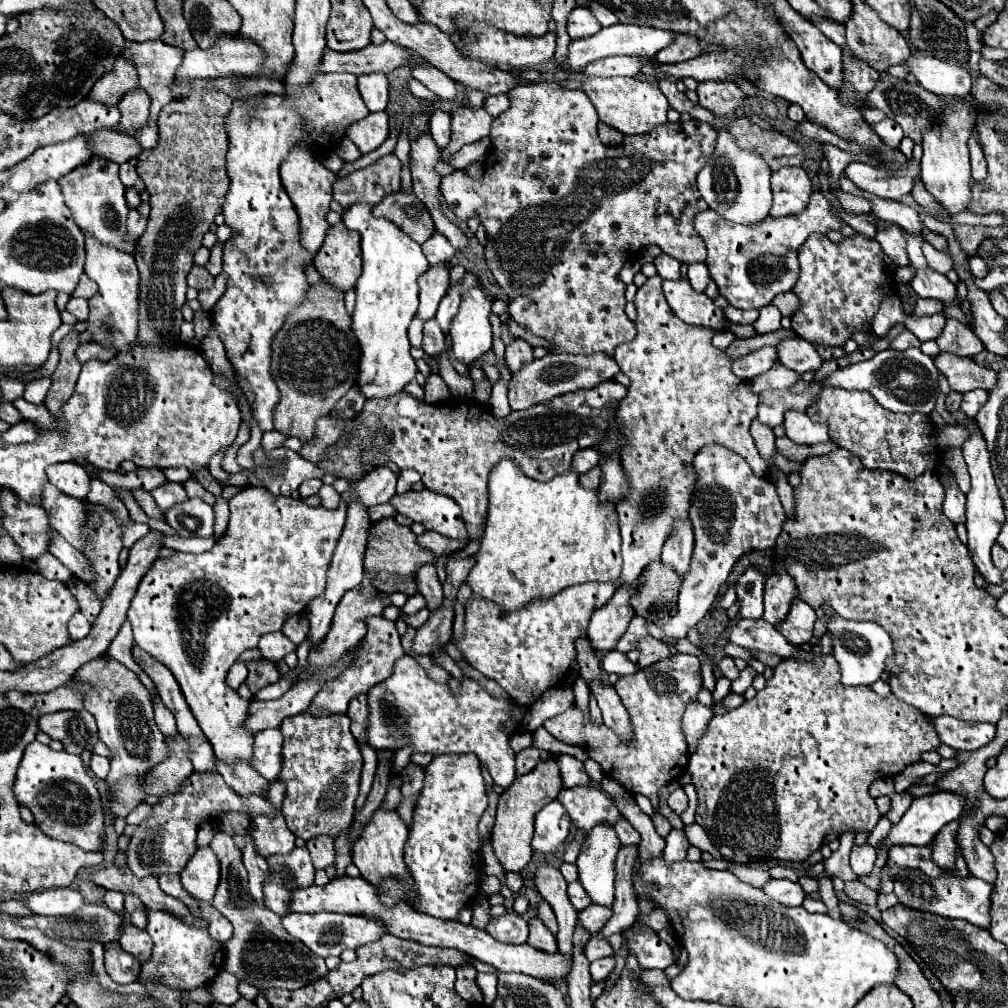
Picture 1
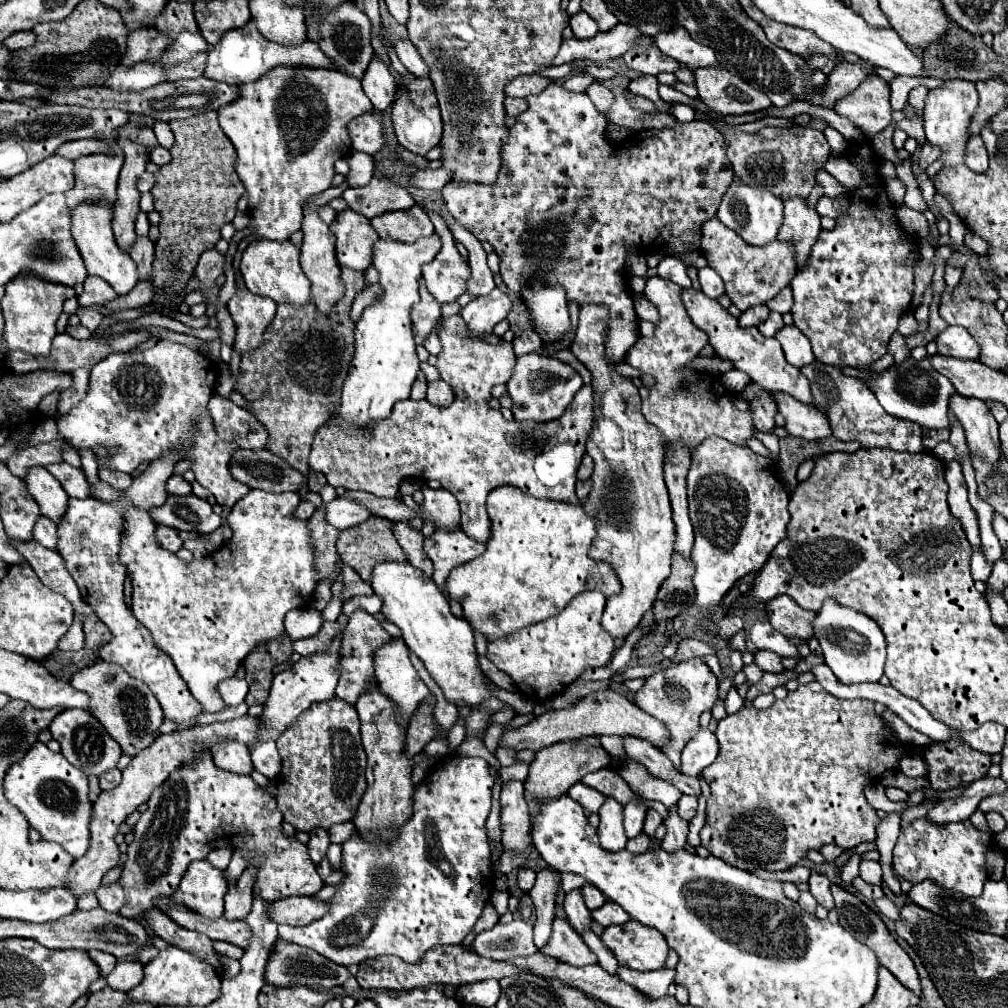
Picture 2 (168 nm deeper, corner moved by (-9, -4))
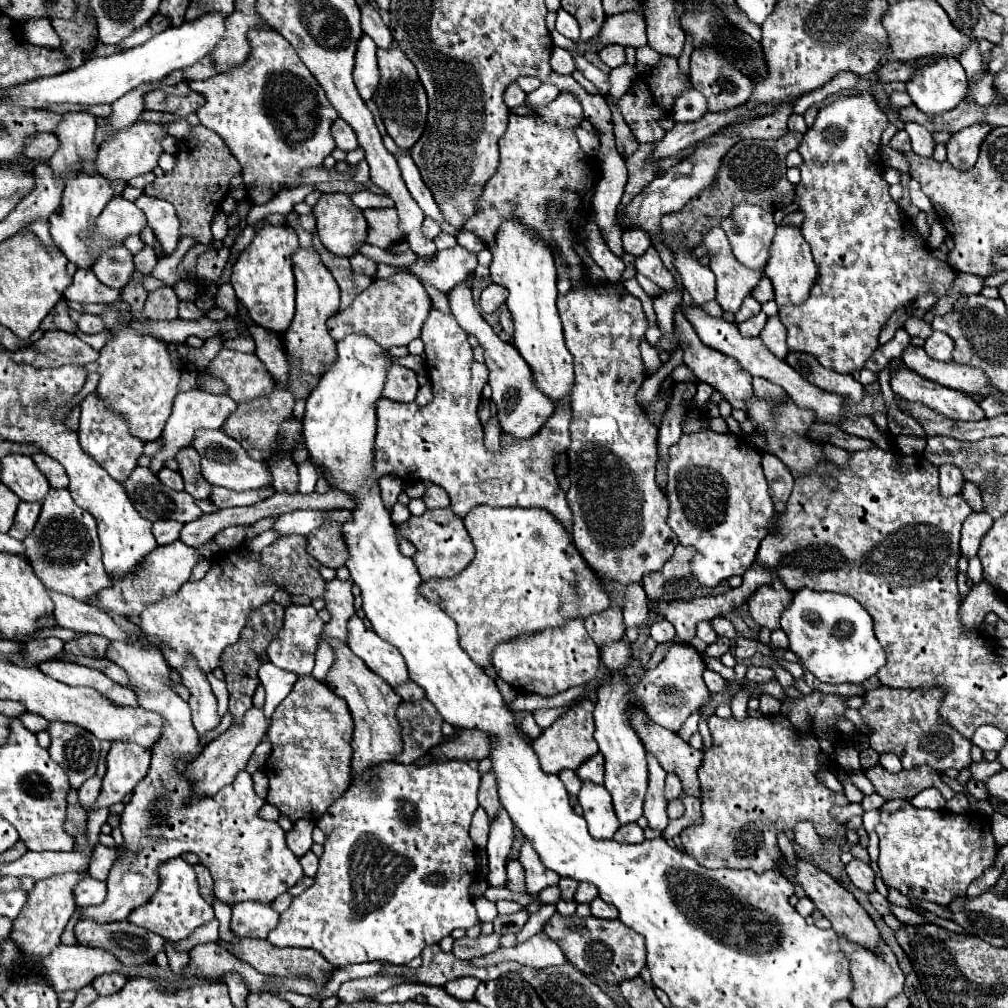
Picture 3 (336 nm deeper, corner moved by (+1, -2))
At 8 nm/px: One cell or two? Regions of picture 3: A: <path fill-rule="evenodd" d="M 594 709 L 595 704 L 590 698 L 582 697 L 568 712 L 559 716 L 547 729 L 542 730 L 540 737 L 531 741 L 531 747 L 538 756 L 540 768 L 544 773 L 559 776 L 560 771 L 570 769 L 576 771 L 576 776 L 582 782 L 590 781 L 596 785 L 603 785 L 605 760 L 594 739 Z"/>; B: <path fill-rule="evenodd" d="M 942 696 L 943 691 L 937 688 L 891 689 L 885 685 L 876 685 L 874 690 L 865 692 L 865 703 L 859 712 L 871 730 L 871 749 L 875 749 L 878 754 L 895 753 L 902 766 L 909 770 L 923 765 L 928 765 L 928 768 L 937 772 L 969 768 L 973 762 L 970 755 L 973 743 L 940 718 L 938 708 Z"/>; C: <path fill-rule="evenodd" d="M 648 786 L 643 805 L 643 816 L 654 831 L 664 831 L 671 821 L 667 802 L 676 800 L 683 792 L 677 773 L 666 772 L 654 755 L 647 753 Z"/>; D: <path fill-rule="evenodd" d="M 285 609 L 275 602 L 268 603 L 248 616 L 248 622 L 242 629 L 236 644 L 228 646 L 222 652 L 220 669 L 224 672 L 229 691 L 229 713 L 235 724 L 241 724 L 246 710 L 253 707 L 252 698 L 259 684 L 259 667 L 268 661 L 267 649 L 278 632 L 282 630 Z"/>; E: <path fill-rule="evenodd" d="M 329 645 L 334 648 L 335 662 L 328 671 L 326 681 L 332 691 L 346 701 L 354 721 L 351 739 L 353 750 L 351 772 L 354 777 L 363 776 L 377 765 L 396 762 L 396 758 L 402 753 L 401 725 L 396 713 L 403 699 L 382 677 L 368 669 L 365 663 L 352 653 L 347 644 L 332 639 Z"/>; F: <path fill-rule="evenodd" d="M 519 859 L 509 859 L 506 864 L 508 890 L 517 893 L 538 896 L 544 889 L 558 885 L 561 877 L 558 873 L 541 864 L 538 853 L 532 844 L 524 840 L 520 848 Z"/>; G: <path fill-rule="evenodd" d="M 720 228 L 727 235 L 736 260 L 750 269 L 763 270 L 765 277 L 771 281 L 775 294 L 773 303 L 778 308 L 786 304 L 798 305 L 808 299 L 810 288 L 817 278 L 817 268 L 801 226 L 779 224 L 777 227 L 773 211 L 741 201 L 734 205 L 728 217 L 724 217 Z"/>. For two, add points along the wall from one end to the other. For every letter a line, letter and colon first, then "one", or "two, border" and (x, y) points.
A: two, border (598, 752), (590, 756), (575, 770)
B: one
C: two, border (667, 772), (664, 780), (664, 795), (667, 801)
D: one
E: one
F: two, border (519, 859), (524, 870), (525, 891)
G: two, border (777, 227), (771, 239), (768, 257), (763, 270)

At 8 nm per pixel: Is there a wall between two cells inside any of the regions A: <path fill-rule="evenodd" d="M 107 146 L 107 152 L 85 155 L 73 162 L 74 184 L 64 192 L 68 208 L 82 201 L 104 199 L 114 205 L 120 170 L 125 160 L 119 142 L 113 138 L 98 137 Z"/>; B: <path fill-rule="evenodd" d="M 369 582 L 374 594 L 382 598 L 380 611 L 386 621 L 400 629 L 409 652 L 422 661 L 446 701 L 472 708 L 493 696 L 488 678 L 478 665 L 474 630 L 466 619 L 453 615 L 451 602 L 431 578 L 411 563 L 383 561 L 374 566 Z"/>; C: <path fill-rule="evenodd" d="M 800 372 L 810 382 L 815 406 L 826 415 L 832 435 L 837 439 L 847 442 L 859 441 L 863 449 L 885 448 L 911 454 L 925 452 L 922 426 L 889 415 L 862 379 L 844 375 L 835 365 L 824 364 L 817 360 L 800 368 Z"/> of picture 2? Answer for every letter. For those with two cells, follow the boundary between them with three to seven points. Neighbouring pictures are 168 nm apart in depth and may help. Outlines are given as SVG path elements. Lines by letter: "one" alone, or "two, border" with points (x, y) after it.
A: one
B: one
C: one

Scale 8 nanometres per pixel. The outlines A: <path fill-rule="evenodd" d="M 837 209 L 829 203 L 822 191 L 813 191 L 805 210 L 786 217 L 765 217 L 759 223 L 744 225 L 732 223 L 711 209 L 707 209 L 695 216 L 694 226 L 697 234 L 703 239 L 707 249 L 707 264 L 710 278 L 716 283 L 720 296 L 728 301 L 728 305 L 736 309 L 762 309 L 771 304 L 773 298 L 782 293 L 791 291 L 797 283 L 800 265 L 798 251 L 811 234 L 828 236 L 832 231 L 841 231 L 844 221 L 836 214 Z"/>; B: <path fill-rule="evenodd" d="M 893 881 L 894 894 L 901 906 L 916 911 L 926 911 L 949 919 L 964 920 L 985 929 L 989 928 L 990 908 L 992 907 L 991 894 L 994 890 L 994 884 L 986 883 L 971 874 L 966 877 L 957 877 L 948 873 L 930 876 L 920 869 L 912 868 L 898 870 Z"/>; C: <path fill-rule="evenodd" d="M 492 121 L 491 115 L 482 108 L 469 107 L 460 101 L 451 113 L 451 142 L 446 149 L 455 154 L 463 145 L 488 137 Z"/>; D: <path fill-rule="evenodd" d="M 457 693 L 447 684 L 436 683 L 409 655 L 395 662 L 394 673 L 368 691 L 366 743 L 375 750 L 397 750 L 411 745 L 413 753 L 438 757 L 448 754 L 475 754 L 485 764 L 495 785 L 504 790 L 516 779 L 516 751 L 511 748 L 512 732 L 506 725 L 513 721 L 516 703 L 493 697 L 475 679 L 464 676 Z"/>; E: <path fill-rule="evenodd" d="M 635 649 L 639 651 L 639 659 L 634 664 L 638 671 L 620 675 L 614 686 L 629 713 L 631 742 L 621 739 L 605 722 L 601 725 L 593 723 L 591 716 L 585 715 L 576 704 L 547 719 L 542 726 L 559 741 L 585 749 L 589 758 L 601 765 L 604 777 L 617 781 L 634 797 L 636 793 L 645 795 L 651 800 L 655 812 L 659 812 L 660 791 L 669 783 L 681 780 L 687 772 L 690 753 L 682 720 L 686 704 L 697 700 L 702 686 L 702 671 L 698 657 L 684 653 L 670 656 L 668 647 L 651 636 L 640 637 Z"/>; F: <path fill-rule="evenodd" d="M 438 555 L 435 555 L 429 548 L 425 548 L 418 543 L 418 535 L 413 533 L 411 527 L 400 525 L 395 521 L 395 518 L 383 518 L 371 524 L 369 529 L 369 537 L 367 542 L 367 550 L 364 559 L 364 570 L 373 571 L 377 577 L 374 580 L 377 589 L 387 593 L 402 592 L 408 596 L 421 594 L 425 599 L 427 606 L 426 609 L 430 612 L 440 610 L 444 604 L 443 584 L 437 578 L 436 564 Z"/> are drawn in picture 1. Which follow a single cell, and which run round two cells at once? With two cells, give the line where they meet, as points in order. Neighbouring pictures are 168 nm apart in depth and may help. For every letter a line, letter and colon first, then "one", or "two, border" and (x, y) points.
A: one
B: one
C: one
D: one
E: two, border (669, 656), (656, 660), (638, 670)
F: two, border (435, 565), (423, 566), (415, 574), (419, 592)

